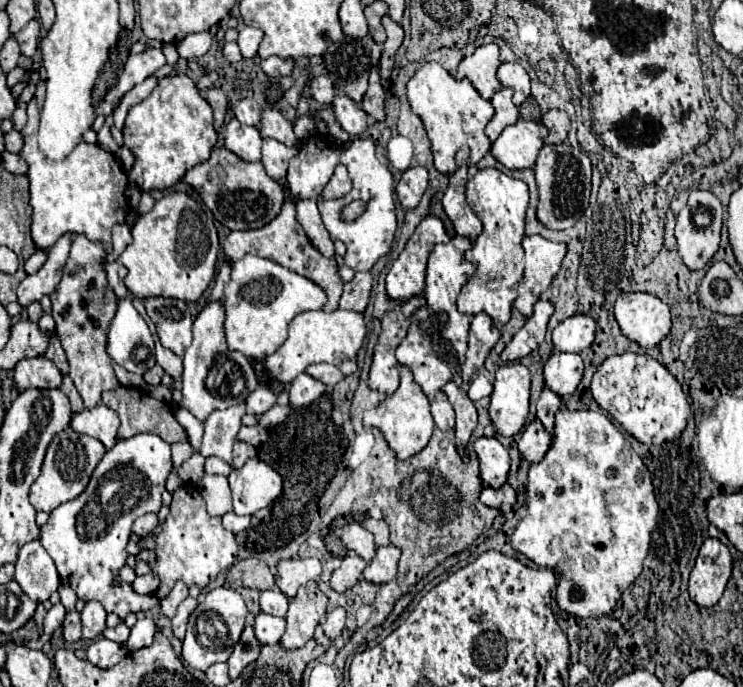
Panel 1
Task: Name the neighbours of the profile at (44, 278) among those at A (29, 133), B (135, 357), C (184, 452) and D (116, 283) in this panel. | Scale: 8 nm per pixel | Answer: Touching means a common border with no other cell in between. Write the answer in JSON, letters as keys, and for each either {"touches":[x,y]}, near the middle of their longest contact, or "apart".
{"A":{"touches":[58,239]},"B":"apart","C":"apart","D":"apart"}

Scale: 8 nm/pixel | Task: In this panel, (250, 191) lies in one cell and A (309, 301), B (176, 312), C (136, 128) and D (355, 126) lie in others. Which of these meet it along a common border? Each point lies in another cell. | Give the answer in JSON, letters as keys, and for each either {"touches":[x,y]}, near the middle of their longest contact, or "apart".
{"A":"apart","B":"apart","C":{"touches":[198,163]},"D":"apart"}

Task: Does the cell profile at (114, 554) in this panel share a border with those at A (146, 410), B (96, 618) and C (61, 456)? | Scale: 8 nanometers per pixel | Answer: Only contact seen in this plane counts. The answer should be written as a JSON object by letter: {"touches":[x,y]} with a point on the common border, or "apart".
{"A":{"touches":[146,432]},"B":{"touches":[97,601]},"C":{"touches":[85,486]}}

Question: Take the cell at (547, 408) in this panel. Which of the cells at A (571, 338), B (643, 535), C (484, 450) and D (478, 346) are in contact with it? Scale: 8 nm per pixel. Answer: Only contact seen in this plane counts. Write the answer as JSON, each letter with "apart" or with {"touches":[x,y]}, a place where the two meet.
{"A":"apart","B":{"touches":[554,418]},"C":"apart","D":"apart"}

